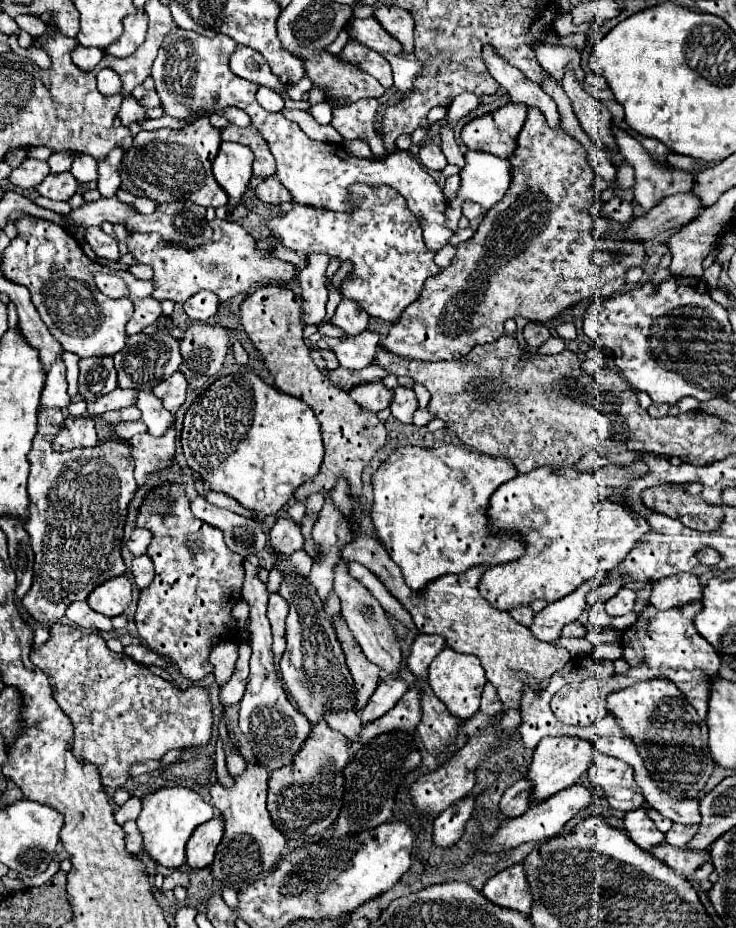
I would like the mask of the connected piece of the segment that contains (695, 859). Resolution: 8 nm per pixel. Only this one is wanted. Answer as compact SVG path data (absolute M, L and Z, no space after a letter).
M660 843L654 849L650 849L652 857L660 859L668 867L672 867L678 875L688 877L692 875L702 863L710 861L708 849L690 849L690 847L674 847L670 843Z

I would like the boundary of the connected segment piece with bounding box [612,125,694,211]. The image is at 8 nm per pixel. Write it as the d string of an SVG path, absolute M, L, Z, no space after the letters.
M612 125L612 135L616 139L616 145L618 145L618 151L620 155L634 167L634 201L644 209L644 211L650 211L654 205L658 205L664 197L668 195L674 195L674 193L680 193L680 191L690 191L694 187L694 175L690 171L680 171L680 169L666 169L666 167L660 167L660 165L654 165L654 161L650 161L646 149L630 135L626 133L624 129Z

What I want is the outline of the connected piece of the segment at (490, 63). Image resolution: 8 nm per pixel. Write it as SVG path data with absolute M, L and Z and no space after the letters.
M484 45L482 59L486 61L490 75L510 93L510 99L514 99L518 103L526 103L528 107L538 107L544 113L548 125L558 127L558 123L560 123L558 107L556 107L554 99L540 85L536 85L520 69L510 65L500 53L494 51L492 45Z

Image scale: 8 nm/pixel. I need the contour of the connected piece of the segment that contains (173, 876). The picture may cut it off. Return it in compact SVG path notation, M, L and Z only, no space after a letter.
M174 869L166 879L164 879L164 885L162 885L162 891L166 891L166 889L174 889L176 885L184 885L184 887L188 887L188 873L184 873L184 871L180 871L180 869Z

